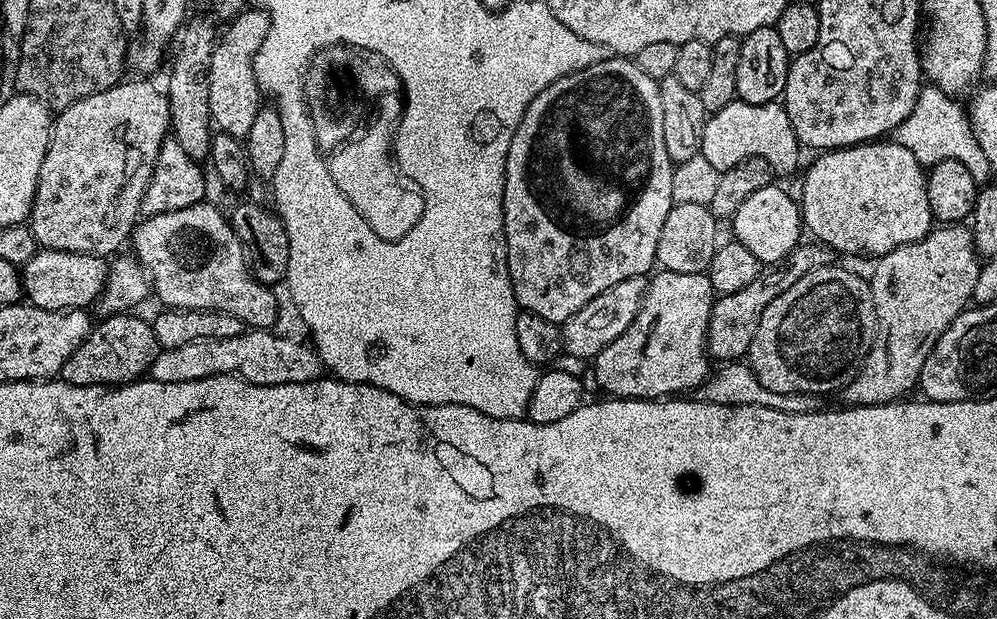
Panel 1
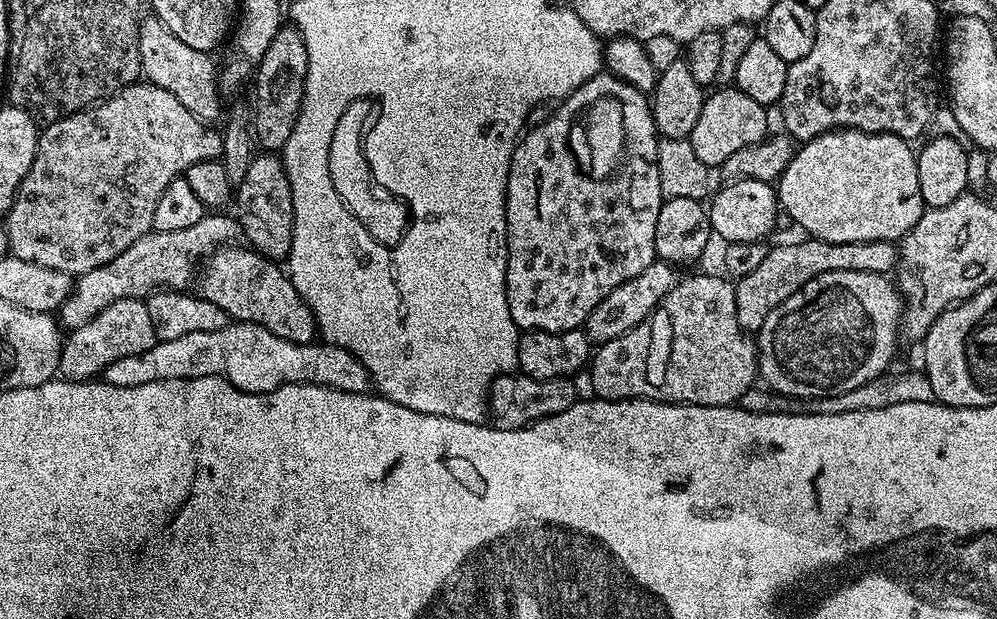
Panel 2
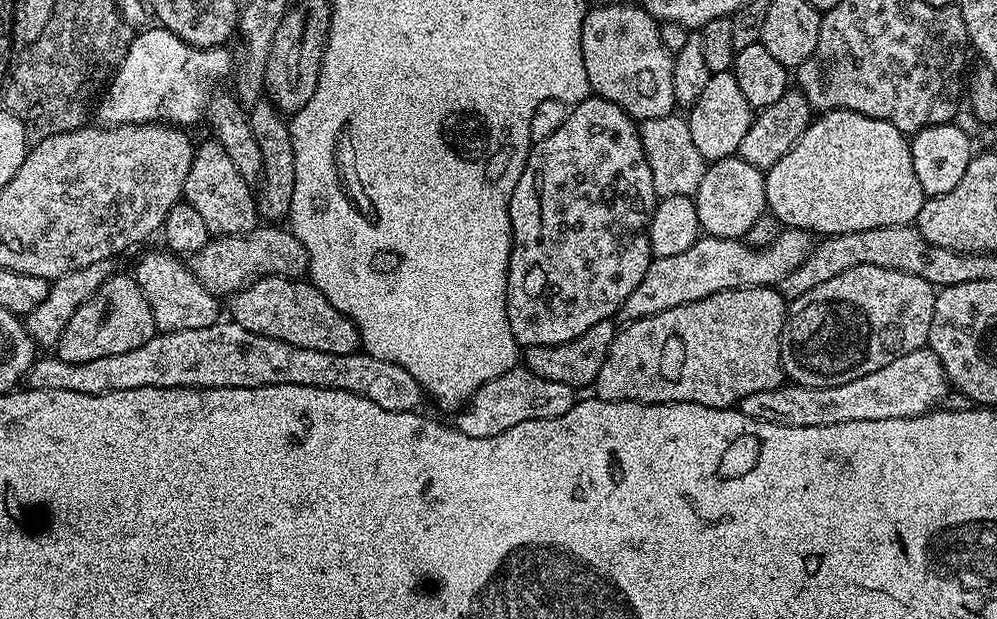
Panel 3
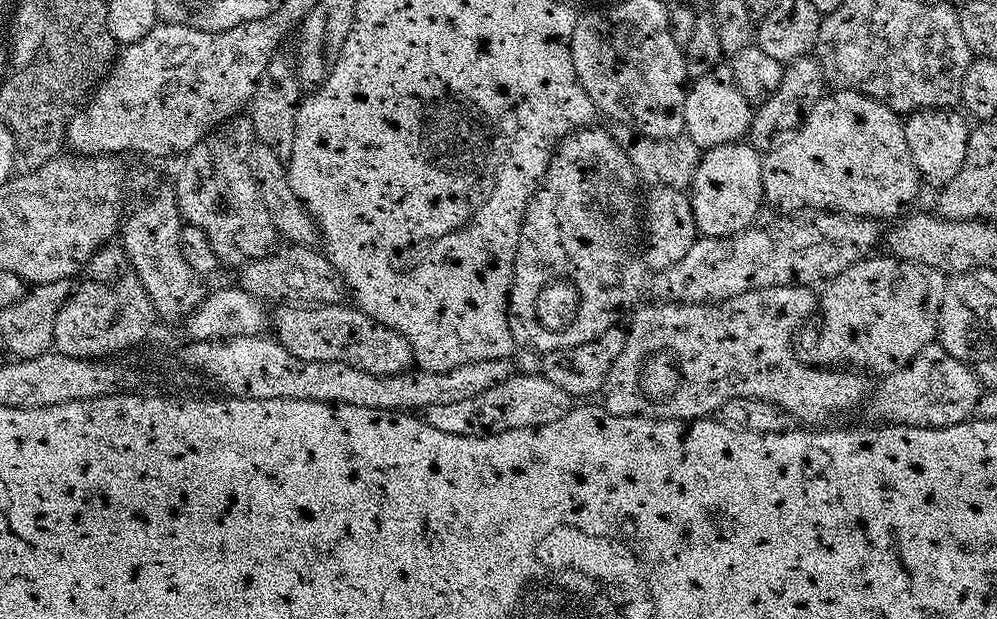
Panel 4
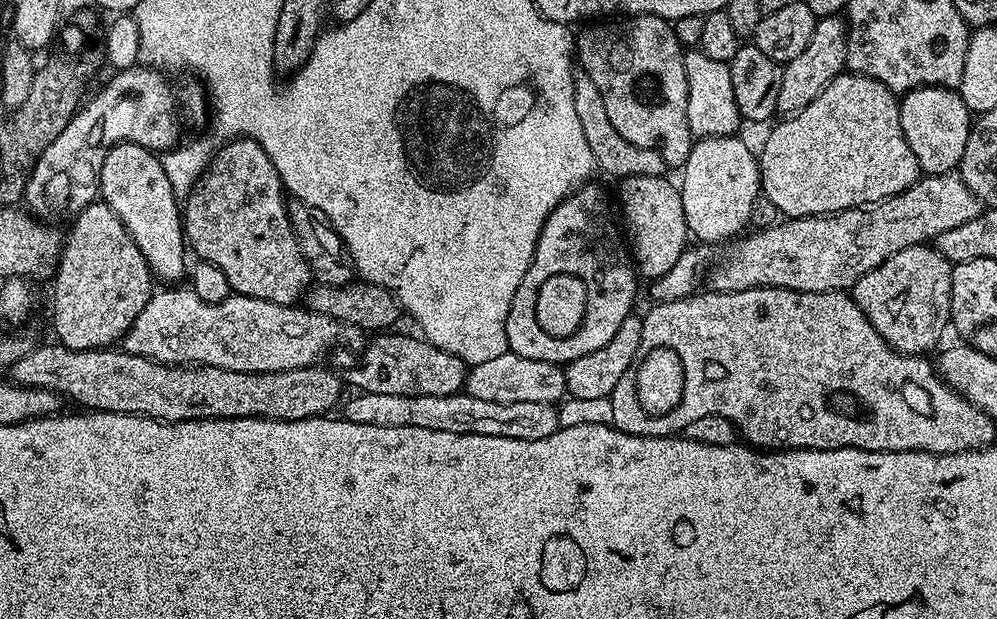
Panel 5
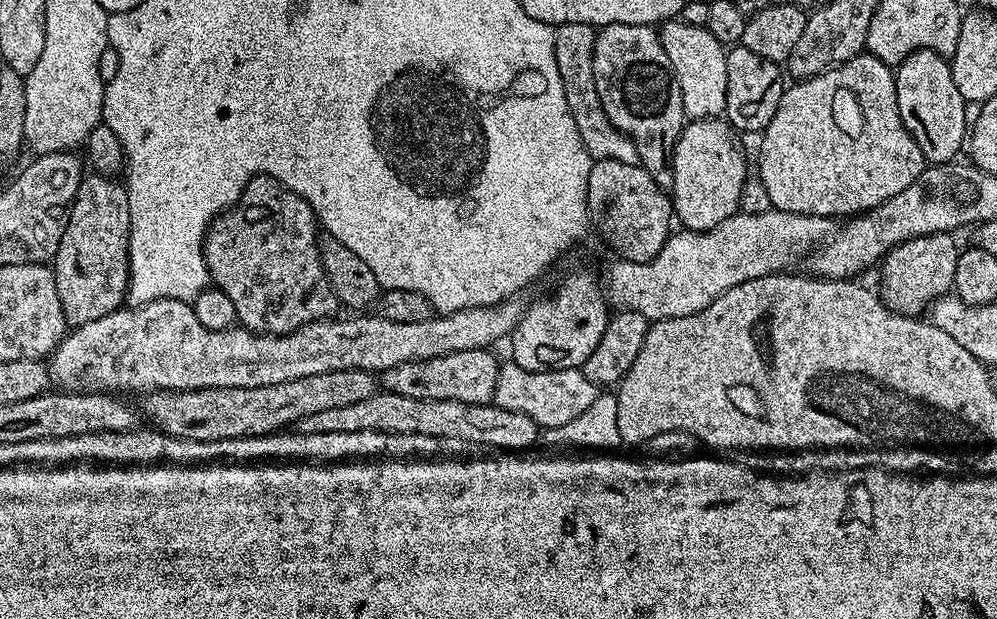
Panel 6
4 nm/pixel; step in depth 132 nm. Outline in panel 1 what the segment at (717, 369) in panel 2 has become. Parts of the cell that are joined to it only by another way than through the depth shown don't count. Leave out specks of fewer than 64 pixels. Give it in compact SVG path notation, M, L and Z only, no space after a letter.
M663 270L657 271L649 279L644 301L638 310L638 314L634 318L634 322L630 322L630 326L626 326L626 330L622 335L614 338L614 342L610 342L610 346L606 346L606 350L602 350L594 357L594 365L596 364L596 384L604 391L601 393L607 394L612 398L623 398L626 400L658 400L661 398L676 398L681 394L691 393L688 392L691 388L699 389L710 375L710 367L708 368L708 364L710 365L710 357L707 343L708 323L710 322L713 303L714 293L712 291L712 283L707 274L703 272L699 272L698 274L674 274L673 272L665 272Z

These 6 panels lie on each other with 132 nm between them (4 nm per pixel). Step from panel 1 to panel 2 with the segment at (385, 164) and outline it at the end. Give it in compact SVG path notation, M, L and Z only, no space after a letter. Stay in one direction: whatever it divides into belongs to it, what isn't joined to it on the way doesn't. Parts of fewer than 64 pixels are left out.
M371 99L352 100L346 105L330 138L330 178L340 203L348 207L356 221L372 235L373 241L394 246L403 240L404 232L410 226L410 213L403 200L392 196L386 186L377 182L364 157L364 133L373 116L374 104Z

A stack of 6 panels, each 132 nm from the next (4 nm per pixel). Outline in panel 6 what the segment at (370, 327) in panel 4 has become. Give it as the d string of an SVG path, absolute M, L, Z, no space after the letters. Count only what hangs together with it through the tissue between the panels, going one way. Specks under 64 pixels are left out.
M487 348L458 350L454 354L442 354L442 358L402 362L402 366L390 366L390 370L383 372L382 388L383 391L402 394L406 398L490 404L494 401L501 366L501 361L496 360L494 353Z

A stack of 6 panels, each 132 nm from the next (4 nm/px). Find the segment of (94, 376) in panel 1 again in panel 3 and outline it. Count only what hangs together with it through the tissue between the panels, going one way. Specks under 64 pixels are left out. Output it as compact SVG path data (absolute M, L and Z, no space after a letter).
M135 275L111 276L66 322L62 338L56 344L55 355L62 362L85 364L94 358L106 358L110 354L126 354L137 346L146 346L150 338L157 335L154 314L150 314L150 302L142 294Z

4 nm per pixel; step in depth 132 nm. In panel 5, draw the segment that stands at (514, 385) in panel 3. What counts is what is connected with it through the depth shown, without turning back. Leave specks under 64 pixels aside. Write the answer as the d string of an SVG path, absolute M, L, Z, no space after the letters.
M360 392L343 401L343 419L378 426L422 426L426 430L446 430L454 434L486 434L519 440L550 438L560 427L557 405L546 402L482 402L467 394L452 396L398 396Z

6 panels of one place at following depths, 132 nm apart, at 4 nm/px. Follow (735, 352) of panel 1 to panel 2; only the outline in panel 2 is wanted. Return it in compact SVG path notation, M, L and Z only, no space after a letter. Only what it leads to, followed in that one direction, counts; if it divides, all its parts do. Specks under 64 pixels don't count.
M800 238L797 244L780 244L769 247L766 259L752 273L735 281L736 313L738 322L749 334L759 333L762 322L770 318L770 310L782 306L790 294L797 292L806 282L818 278L818 274L830 274L834 270L858 270L873 272L879 276L891 273L898 263L898 248L891 240L878 242L826 242Z

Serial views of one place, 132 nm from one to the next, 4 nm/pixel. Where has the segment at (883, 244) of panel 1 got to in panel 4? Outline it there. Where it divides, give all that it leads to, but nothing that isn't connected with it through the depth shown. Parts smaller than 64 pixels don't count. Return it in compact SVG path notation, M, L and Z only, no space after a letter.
M832 90L827 94L829 96L822 97L813 108L811 105L807 109L803 124L791 136L781 139L763 157L765 201L777 210L785 208L788 214L797 210L827 210L857 218L871 218L877 222L899 217L907 204L915 202L922 185L922 177L914 166L910 146L906 146L901 117L882 102L860 92Z

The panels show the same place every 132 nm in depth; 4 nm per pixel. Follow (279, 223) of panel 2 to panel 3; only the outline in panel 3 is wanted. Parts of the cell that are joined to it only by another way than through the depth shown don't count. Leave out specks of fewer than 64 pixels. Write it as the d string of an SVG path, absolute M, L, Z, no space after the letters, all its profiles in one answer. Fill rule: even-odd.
M261 98L248 112L250 130L254 130L254 138L262 150L264 169L260 182L255 189L256 211L265 221L280 222L285 219L290 210L290 202L294 198L294 142L292 130L285 113L277 110L272 101ZM281 219L281 220L280 220Z

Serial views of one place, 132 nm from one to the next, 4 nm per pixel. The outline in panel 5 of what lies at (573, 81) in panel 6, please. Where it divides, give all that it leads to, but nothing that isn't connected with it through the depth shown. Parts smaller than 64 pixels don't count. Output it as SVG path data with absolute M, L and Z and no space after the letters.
M583 72L574 75L574 111L578 114L578 123L586 134L586 143L590 145L590 154L594 154L597 169L608 176L623 178L626 176L663 176L669 171L668 164L653 148L634 146L634 142L626 142L606 114L606 105L602 102L602 94L598 94L598 86L590 82L590 78Z

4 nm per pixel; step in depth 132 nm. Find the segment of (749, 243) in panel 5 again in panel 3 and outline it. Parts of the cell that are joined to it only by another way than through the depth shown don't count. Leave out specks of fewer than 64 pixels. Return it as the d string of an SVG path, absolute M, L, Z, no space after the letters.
M788 228L781 231L780 237L765 248L752 248L743 239L727 240L721 236L701 235L700 239L690 246L690 250L682 250L682 254L658 256L649 264L642 282L630 290L630 298L622 302L618 313L624 322L641 320L654 314L662 314L662 310L674 310L674 306L682 306L690 302L698 302L710 294L718 294L722 290L735 288L767 288L786 278L790 270L794 270L812 253L814 236L802 228Z

